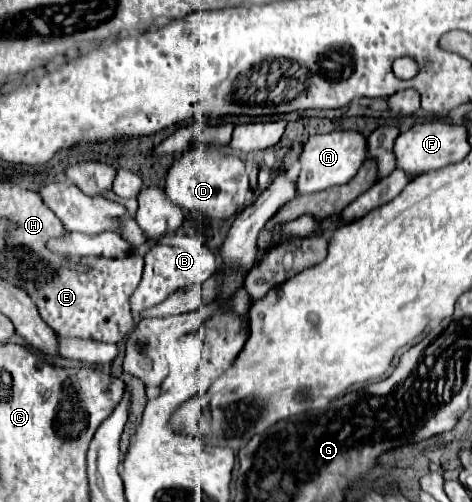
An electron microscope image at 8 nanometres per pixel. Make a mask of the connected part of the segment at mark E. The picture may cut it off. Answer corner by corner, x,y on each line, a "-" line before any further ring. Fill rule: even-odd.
137,251
123,259
101,259
101,257
81,257
83,265
89,267
87,273
73,273
63,269
45,287
37,289
37,307
41,319
65,339
91,339
103,343
121,343
135,329
135,317
131,311
131,295
141,283
143,257

